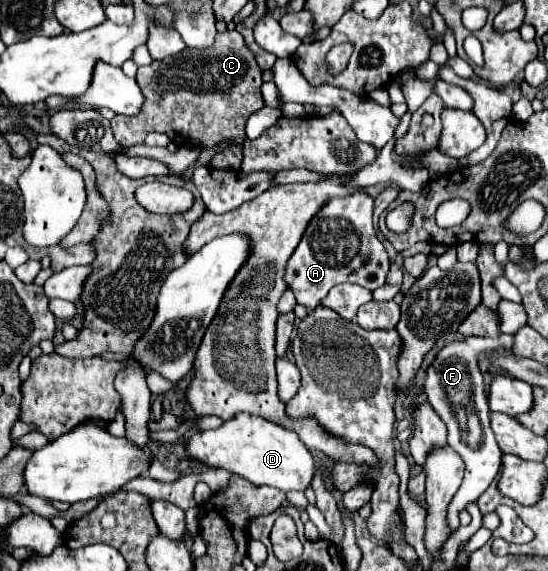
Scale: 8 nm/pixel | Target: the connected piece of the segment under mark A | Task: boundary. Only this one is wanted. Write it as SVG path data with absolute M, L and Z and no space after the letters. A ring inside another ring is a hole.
M363 190L347 196L331 196L319 208L287 264L285 282L289 288L293 288L299 304L313 310L333 286L343 282L359 284L367 290L375 290L385 284L389 258L383 244L377 240L371 216L373 198Z

